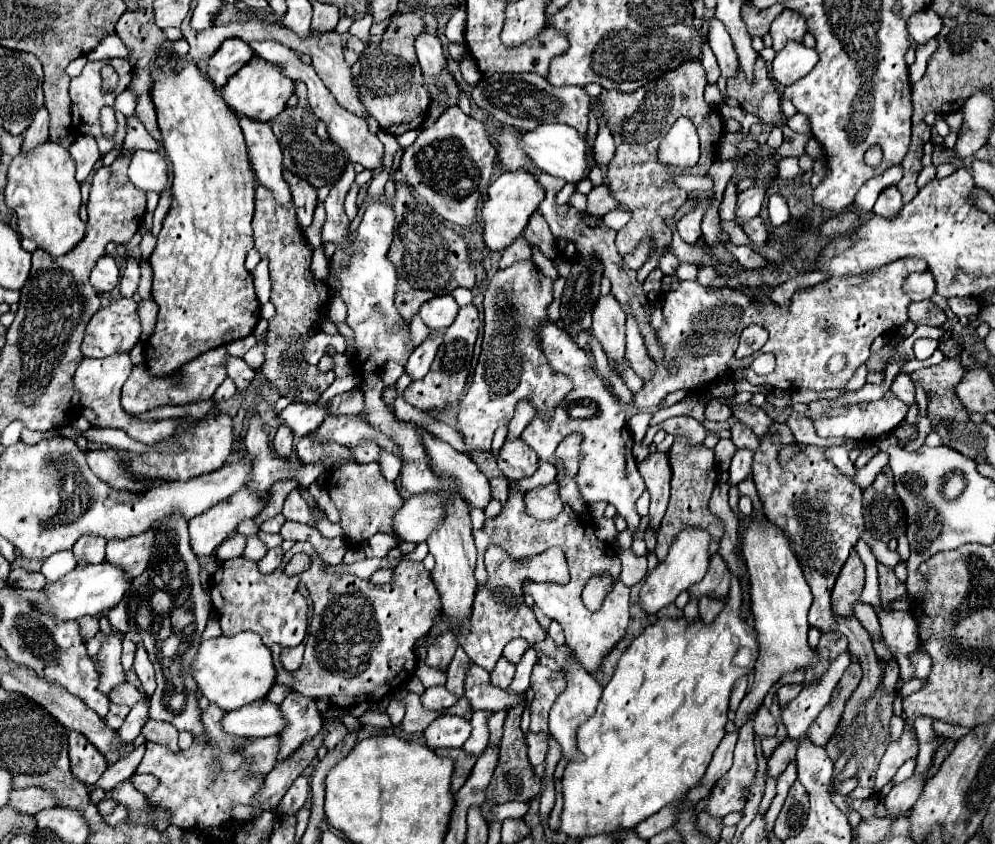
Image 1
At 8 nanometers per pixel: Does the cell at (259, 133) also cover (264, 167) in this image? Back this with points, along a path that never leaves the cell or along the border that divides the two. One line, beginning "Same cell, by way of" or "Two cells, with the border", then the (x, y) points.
Same cell, by way of (263, 149)

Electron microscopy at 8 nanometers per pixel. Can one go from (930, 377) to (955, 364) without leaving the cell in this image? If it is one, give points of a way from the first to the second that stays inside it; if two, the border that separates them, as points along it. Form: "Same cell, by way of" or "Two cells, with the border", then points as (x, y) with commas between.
Same cell, by way of (934, 378)

